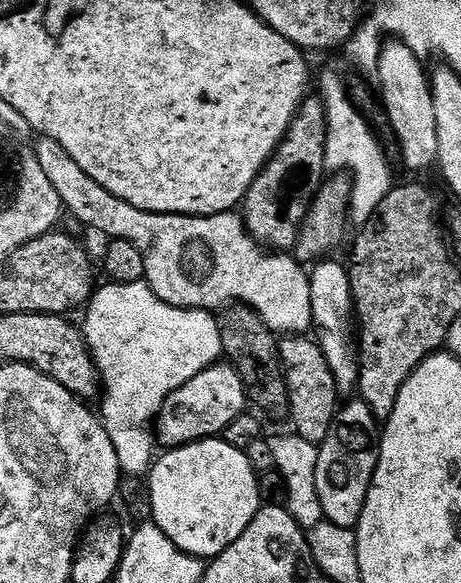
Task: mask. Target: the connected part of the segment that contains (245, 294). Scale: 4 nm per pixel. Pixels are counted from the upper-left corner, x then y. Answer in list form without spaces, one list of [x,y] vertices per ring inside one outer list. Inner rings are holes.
[[[39,138],[36,141],[33,147],[37,162],[41,162],[41,170],[45,170],[45,178],[49,178],[53,190],[57,190],[64,209],[72,212],[85,227],[100,232],[106,238],[133,242],[133,246],[141,250],[141,258],[145,258],[145,282],[153,294],[161,298],[161,302],[178,308],[204,310],[219,310],[233,303],[247,304],[276,334],[307,334],[312,331],[311,277],[308,269],[303,269],[291,254],[265,251],[263,245],[248,234],[238,211],[212,216],[178,216],[168,212],[137,210],[137,206],[129,206],[129,202],[109,194],[105,186],[93,182],[93,178],[89,178],[89,174],[85,174],[85,170],[81,170],[73,158],[69,158],[65,146],[53,142],[53,138]]]

